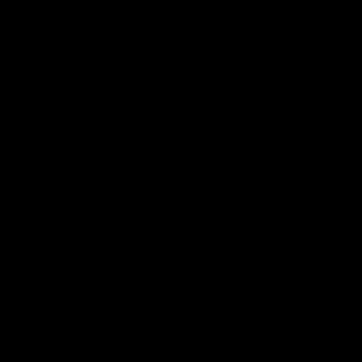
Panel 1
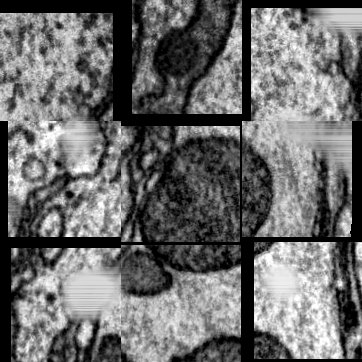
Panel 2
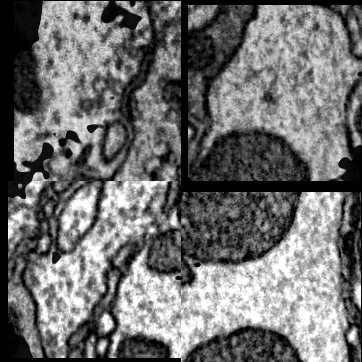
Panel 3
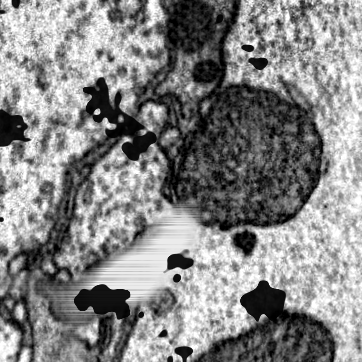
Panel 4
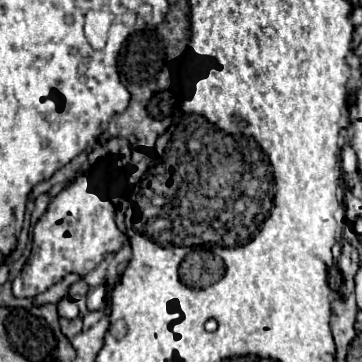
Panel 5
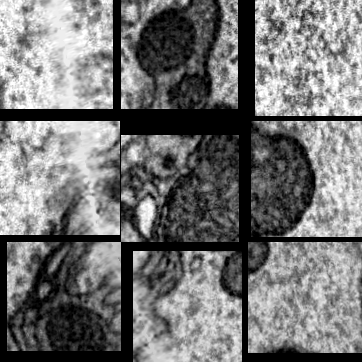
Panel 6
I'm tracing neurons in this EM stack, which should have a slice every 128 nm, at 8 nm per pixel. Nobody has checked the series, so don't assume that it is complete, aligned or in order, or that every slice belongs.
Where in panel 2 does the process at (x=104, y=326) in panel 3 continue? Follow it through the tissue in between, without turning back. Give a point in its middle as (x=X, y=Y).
(x=86, y=330)

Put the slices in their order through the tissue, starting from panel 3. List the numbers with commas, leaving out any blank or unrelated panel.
3, 2, 4, 5, 6

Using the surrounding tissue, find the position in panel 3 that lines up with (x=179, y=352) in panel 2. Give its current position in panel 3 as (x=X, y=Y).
(x=202, y=344)

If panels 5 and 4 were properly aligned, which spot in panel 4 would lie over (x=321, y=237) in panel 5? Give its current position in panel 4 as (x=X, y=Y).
(x=361, y=207)

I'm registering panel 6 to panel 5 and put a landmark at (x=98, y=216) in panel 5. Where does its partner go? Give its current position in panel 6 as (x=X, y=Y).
(x=130, y=228)

